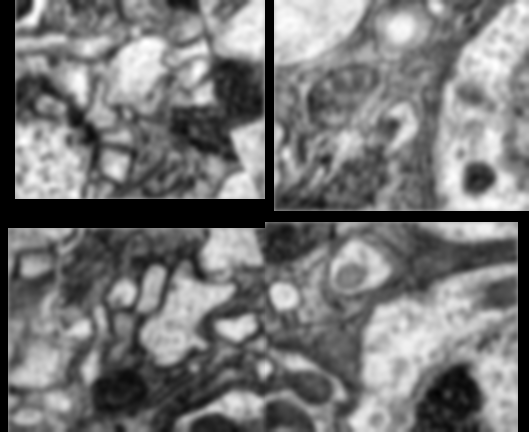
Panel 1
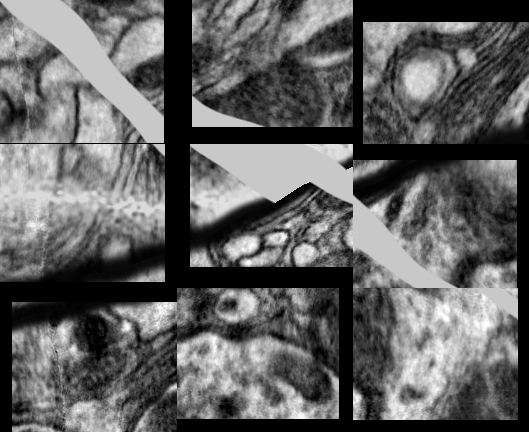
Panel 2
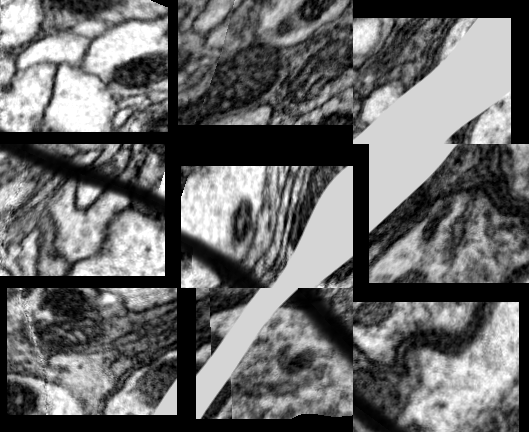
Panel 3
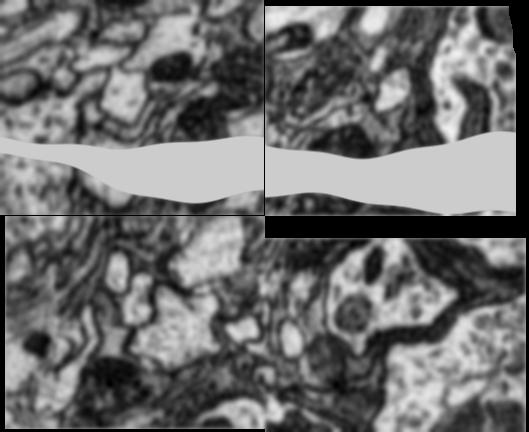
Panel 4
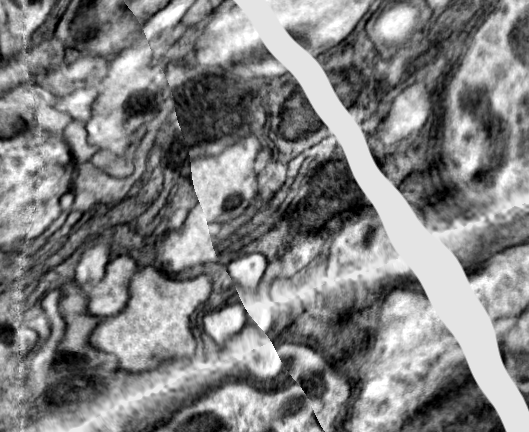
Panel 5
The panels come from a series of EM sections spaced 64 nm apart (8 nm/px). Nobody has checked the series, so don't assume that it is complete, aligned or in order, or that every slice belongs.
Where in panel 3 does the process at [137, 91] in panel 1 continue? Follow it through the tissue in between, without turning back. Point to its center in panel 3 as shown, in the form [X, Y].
[143, 61]

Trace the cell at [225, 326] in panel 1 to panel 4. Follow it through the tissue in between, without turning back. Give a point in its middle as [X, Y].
[249, 327]

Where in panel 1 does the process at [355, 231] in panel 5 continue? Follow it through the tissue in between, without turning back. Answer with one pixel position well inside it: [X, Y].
[358, 267]

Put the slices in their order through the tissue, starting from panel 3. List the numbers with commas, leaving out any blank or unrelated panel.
3, 2, 4, 5, 1

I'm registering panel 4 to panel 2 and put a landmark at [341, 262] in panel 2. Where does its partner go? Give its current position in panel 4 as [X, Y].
[324, 355]

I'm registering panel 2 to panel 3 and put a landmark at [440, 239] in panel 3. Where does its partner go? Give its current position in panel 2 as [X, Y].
[403, 212]

